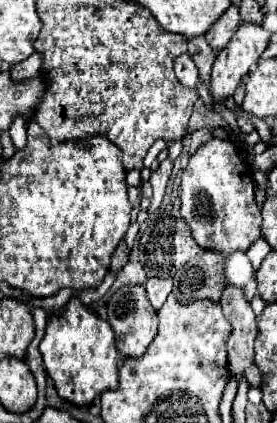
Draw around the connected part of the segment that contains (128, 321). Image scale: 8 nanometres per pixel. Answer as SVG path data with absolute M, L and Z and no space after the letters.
M124 286L120 288L120 292L114 292L106 304L108 310L108 322L116 332L116 346L124 356L130 358L138 358L146 352L148 344L154 340L156 330L158 330L158 316L156 310L152 308L152 304L148 302L146 290L142 286Z

